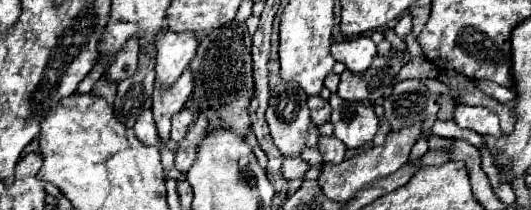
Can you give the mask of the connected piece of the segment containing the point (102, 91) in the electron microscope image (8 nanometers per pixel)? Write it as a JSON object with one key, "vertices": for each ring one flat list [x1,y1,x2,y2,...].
{"vertices":[[100,78,100,80,96,82,96,86,94,86,94,94,106,98,106,100,112,104,112,102,114,102,114,96,116,96,116,84,108,84,106,78]]}

